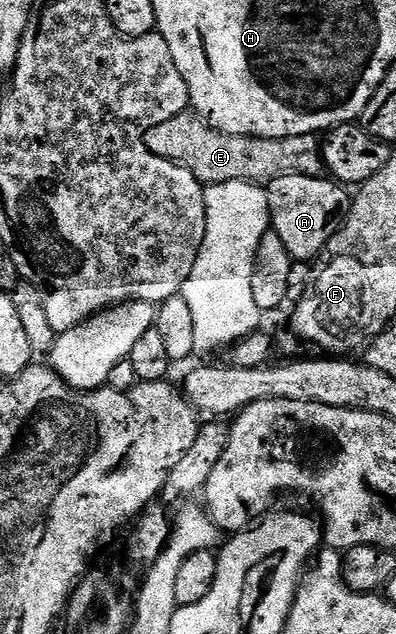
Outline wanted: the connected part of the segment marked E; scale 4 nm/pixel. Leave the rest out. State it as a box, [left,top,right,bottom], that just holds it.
[144,112,325,186]

